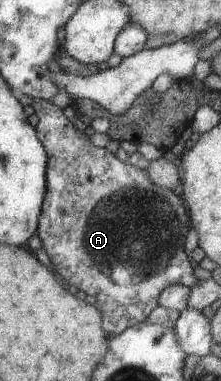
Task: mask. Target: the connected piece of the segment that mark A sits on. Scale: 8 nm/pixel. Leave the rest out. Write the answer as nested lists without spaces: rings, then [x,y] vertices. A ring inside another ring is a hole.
[[[38,98],[28,99],[27,102],[35,110],[35,114],[39,118],[37,124],[38,136],[40,137],[43,147],[47,149],[47,155],[49,155],[47,165],[47,195],[45,195],[43,201],[43,209],[41,209],[41,217],[39,217],[39,227],[37,235],[43,242],[43,250],[51,257],[51,263],[55,267],[55,271],[71,285],[77,287],[77,291],[85,292],[87,295],[95,297],[97,300],[96,307],[99,312],[102,313],[102,328],[105,329],[106,333],[110,336],[117,336],[119,333],[126,331],[130,326],[135,326],[137,323],[145,322],[145,319],[149,317],[151,311],[158,307],[158,299],[161,297],[161,292],[165,287],[169,285],[185,285],[187,289],[195,287],[199,283],[199,279],[195,276],[194,267],[191,264],[190,257],[184,249],[185,239],[189,229],[191,228],[191,219],[187,215],[187,207],[180,195],[173,193],[173,190],[163,189],[158,186],[153,180],[149,179],[149,175],[145,170],[138,169],[137,167],[131,167],[126,162],[119,161],[116,157],[116,153],[109,151],[107,148],[99,148],[94,146],[89,137],[79,131],[65,115],[61,109],[57,107],[49,100],[43,100]],[[115,275],[127,275],[132,276],[129,283],[117,283],[115,281]]]

